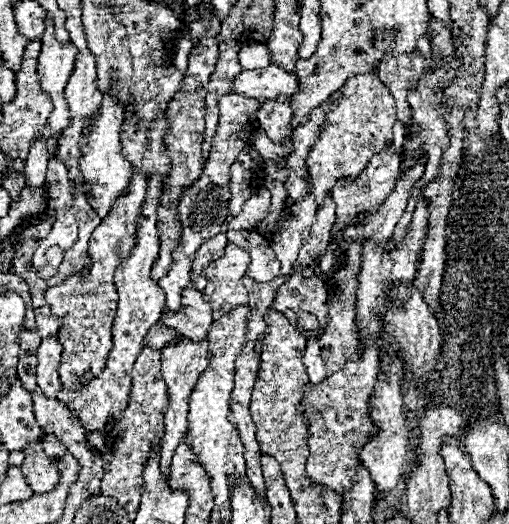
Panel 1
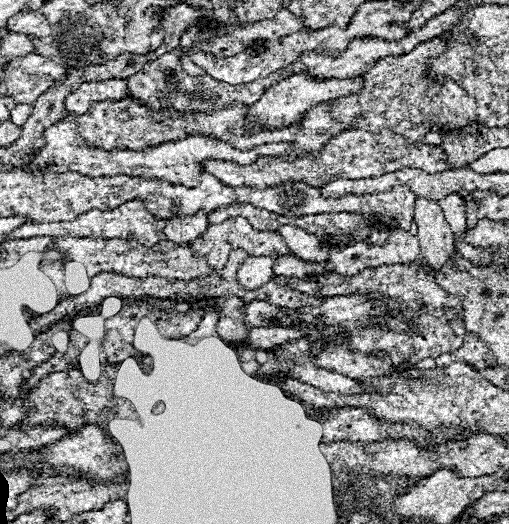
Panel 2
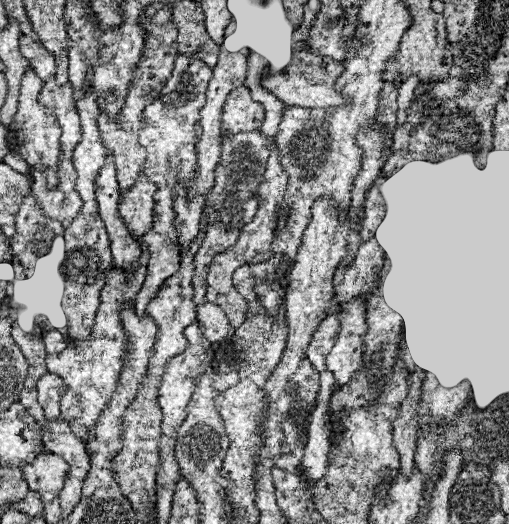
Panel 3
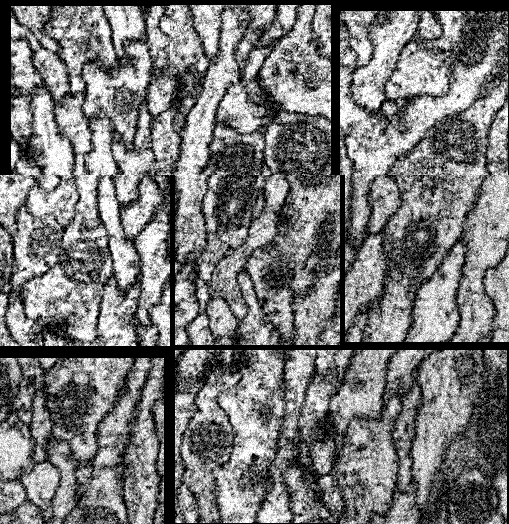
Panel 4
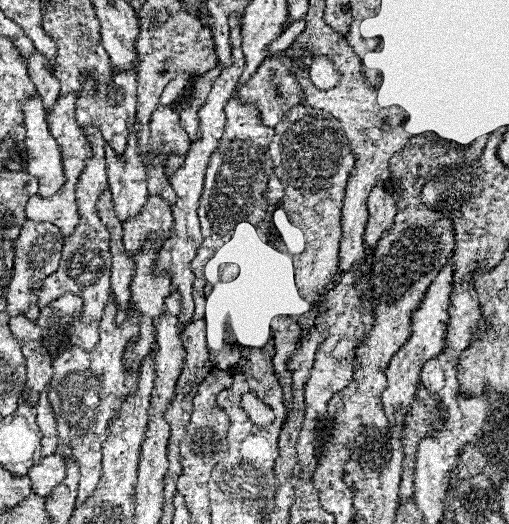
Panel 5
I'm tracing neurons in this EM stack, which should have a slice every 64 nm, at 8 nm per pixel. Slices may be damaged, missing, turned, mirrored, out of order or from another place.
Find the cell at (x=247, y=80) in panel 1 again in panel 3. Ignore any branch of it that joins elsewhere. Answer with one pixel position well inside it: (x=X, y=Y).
(x=302, y=79)

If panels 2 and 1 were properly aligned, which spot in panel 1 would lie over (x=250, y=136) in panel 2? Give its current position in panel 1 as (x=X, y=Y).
(x=132, y=233)

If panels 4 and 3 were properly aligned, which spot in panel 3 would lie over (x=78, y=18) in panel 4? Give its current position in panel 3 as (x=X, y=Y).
(x=67, y=12)

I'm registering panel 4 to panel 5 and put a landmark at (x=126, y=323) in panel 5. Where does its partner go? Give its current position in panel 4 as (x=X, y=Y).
(x=125, y=319)

